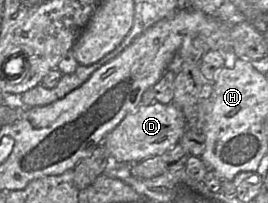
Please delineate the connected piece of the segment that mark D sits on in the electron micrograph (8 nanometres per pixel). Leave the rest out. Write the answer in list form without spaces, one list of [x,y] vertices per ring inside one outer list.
[[[153,102],[148,106],[138,105],[104,138],[102,144],[114,162],[139,162],[164,153],[180,141],[186,130],[186,118],[173,102]]]

